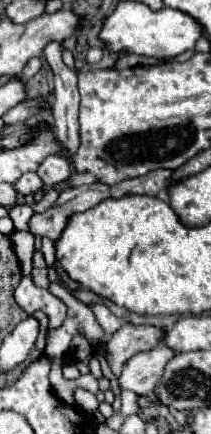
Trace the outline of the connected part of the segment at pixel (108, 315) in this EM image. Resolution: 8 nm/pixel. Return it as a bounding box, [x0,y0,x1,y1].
[90,304,122,334]

